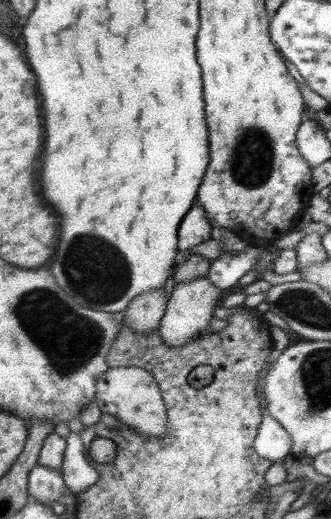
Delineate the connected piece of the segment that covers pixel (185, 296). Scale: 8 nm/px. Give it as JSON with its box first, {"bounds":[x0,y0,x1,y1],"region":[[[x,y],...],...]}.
{"bounds":[158,277,222,346],"region":[[[197,277],[191,281],[176,283],[168,303],[165,314],[162,316],[158,333],[166,345],[180,346],[191,339],[196,339],[206,334],[205,329],[210,327],[214,309],[222,305],[222,291],[208,278]]]}

